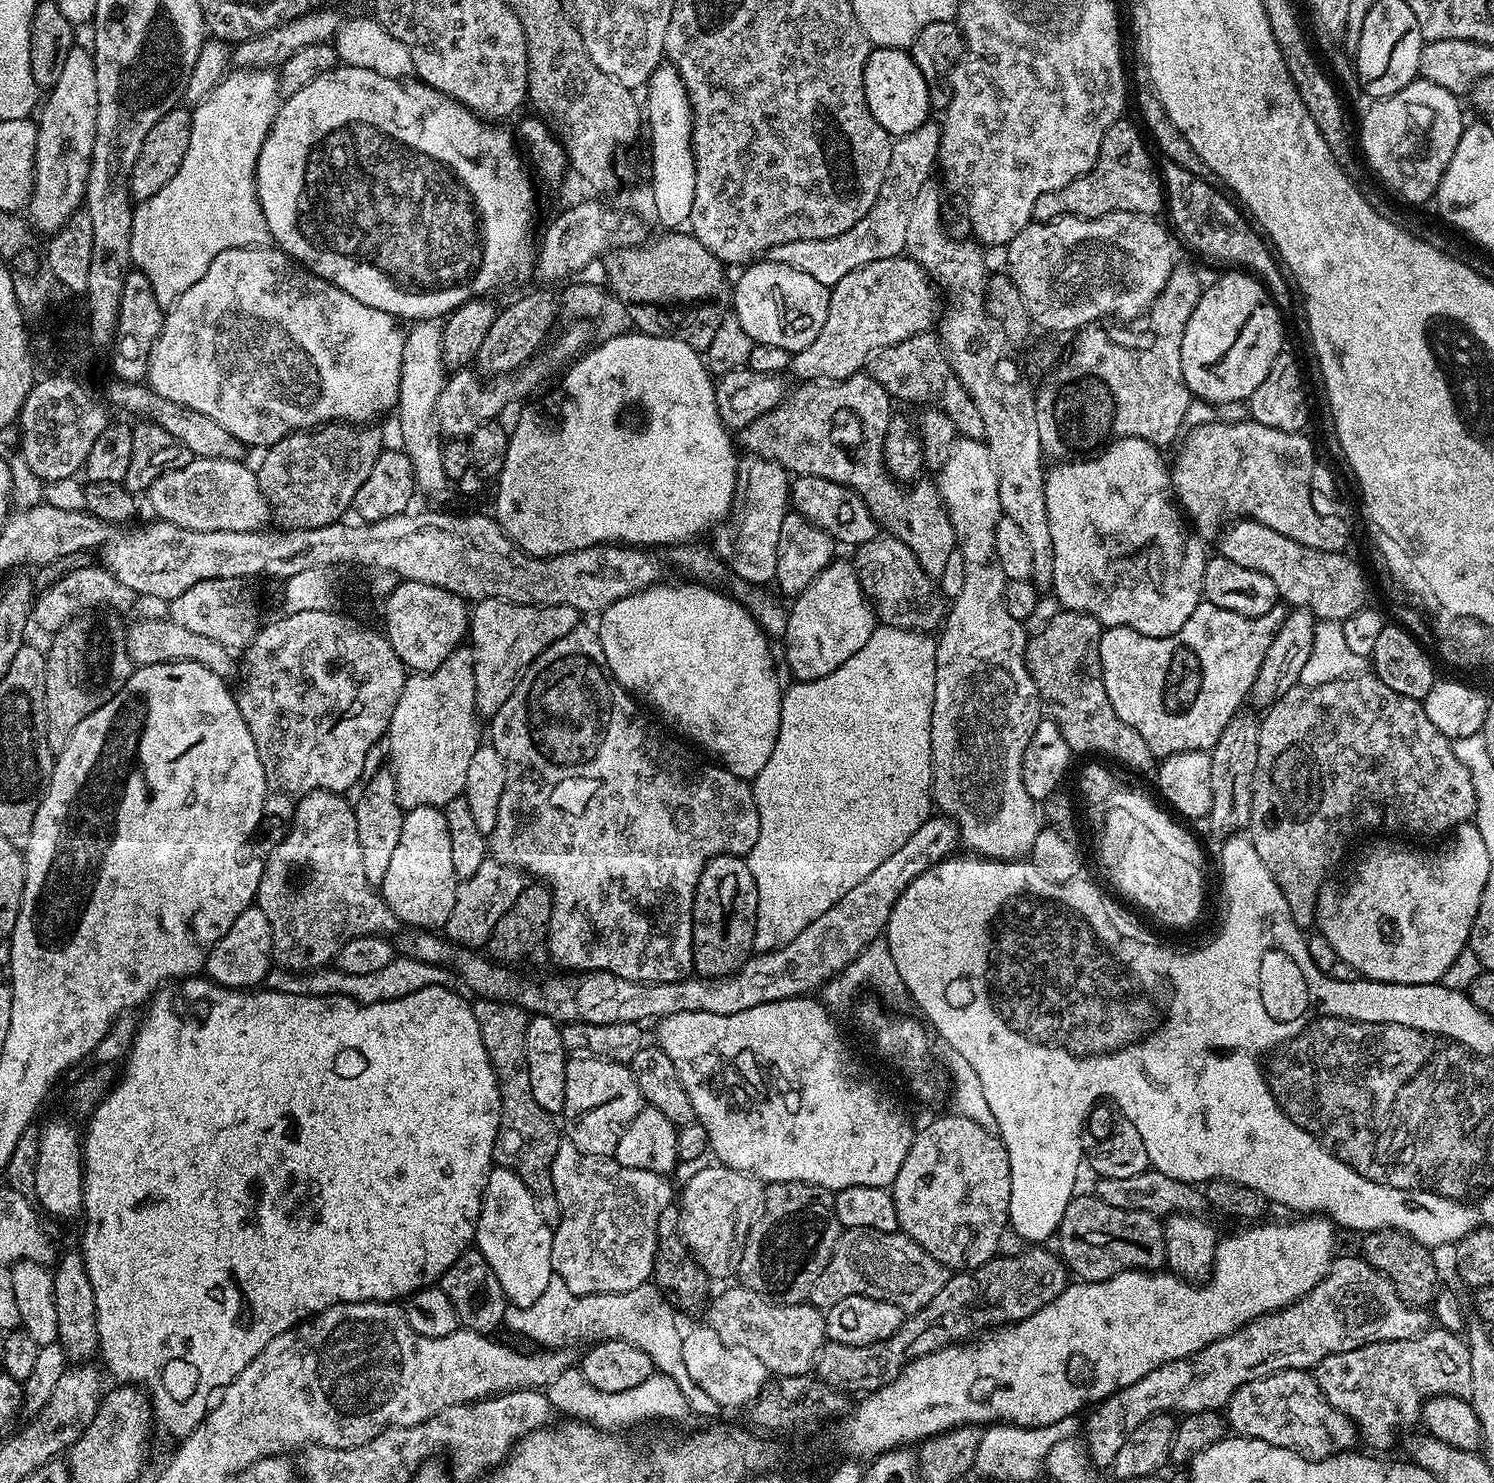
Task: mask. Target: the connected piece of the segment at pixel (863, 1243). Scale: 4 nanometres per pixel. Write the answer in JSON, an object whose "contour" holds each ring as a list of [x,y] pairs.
{"contour":[[[869,1228],[843,1229],[830,1254],[830,1262],[818,1274],[810,1290],[808,1300],[813,1308],[826,1310],[842,1298],[862,1294],[866,1298],[878,1298],[898,1306],[905,1314],[922,1310],[946,1286],[950,1272],[942,1262],[930,1258],[918,1242],[914,1242],[903,1232],[883,1232]]]}

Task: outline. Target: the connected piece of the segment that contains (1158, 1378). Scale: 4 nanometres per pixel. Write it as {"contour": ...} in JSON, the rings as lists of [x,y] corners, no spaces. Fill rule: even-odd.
{"contour":[[[1337,1255],[1332,1270],[1301,1300],[1295,1300],[1288,1308],[1259,1316],[1245,1328],[1210,1342],[1192,1356],[1150,1370],[1150,1374],[1138,1378],[1134,1386],[1126,1386],[1100,1401],[1087,1413],[1088,1425],[1082,1428],[1083,1434],[1088,1435],[1088,1452],[1098,1463],[1111,1465],[1128,1435],[1146,1417],[1157,1412],[1215,1412],[1223,1409],[1230,1397],[1252,1380],[1291,1368],[1312,1370],[1330,1354],[1374,1342],[1413,1340],[1429,1324],[1427,1311],[1407,1304],[1391,1282],[1359,1255]]]}

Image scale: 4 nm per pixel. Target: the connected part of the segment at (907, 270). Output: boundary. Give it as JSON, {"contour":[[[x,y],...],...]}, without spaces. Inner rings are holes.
{"contour":[[[904,254],[891,260],[870,262],[846,274],[842,282],[831,285],[826,322],[822,330],[818,330],[818,338],[793,355],[791,375],[796,375],[800,382],[835,382],[850,378],[867,365],[875,352],[919,332],[927,332],[937,323],[935,291],[922,265],[915,264]]]}

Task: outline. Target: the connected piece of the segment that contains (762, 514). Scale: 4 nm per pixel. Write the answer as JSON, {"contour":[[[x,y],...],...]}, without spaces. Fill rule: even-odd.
{"contour":[[[744,454],[736,466],[736,493],[732,510],[726,519],[711,533],[711,547],[728,565],[731,575],[741,576],[748,584],[768,586],[775,581],[778,566],[778,534],[782,531],[782,518],[790,511],[790,474],[778,462],[761,456]]]}

